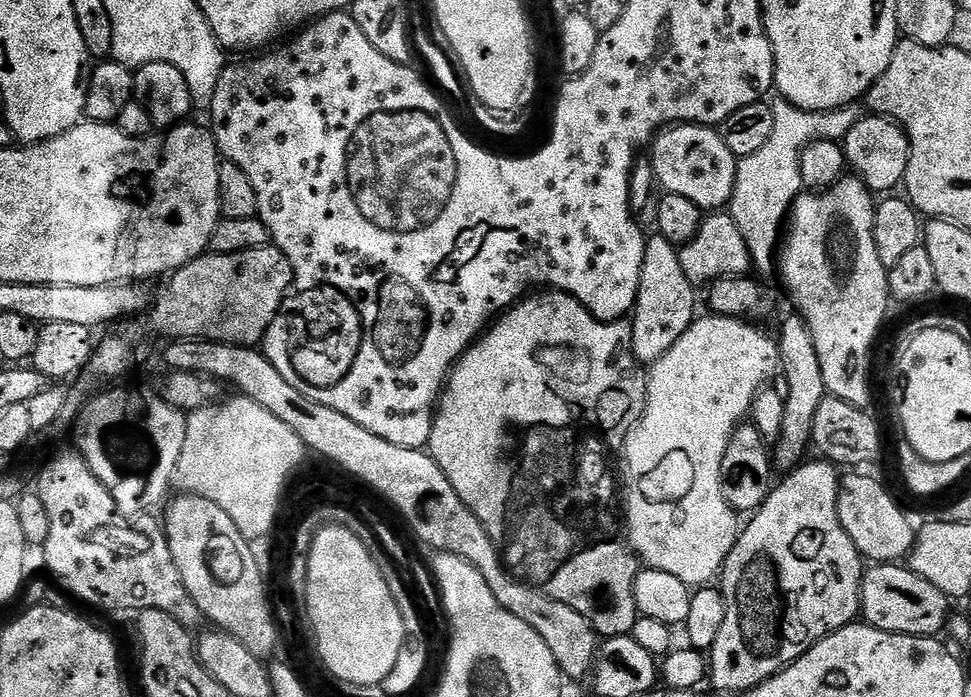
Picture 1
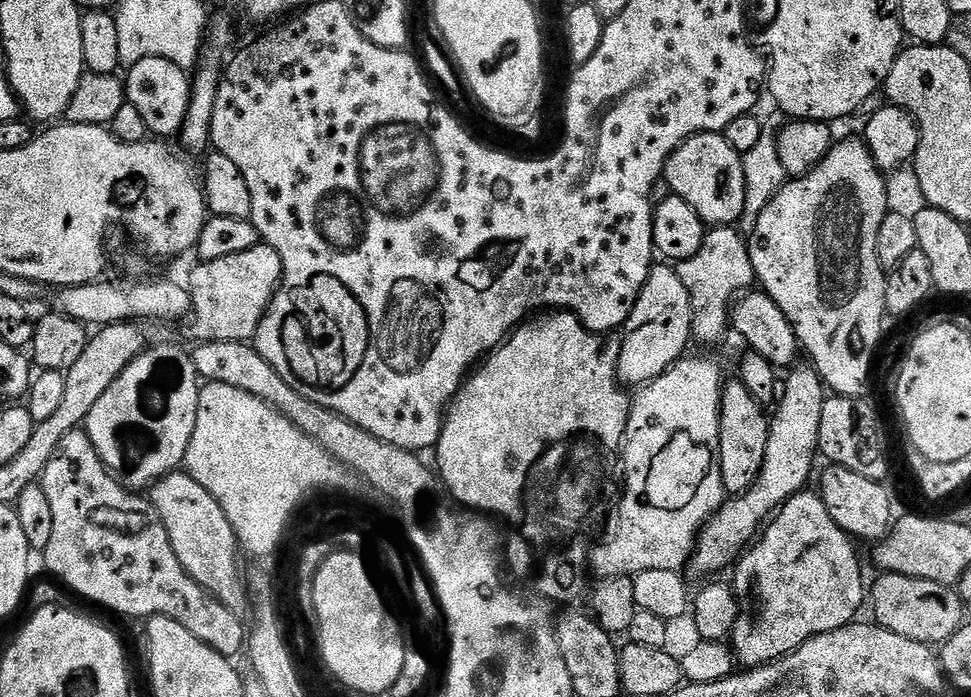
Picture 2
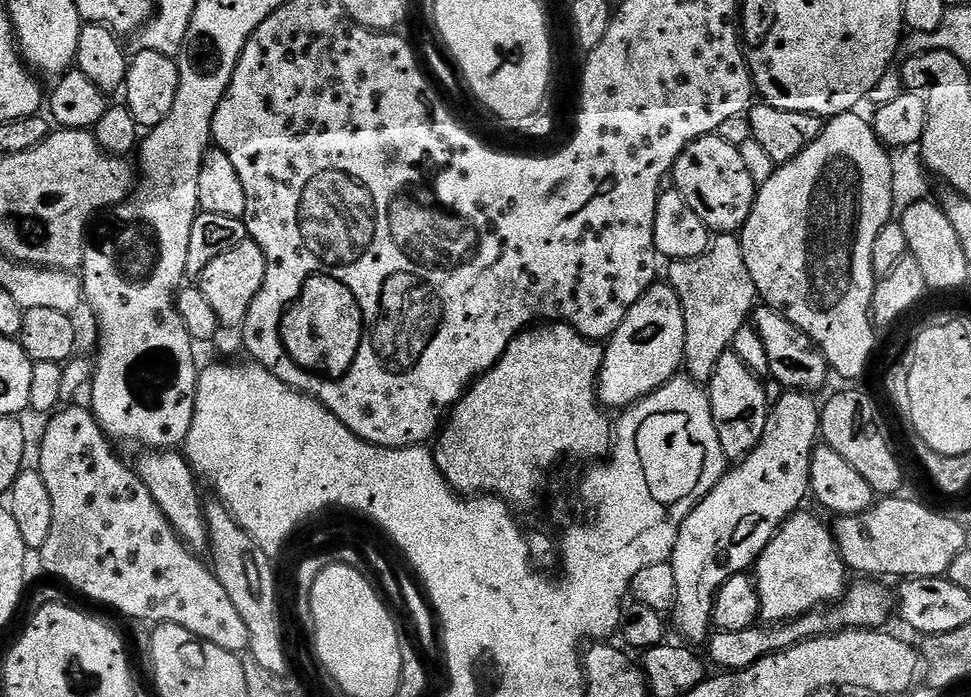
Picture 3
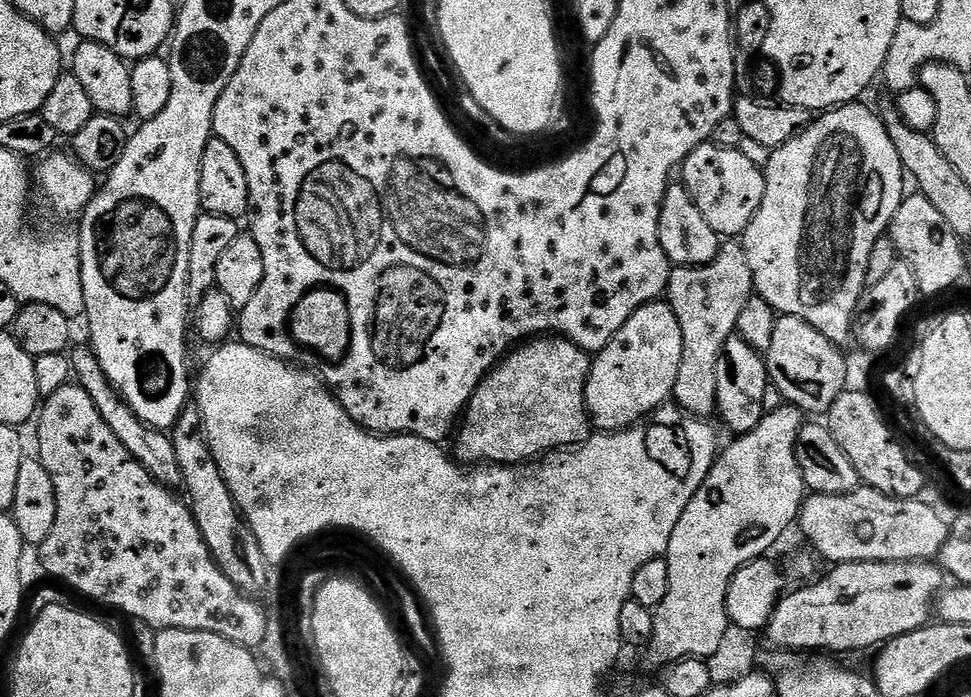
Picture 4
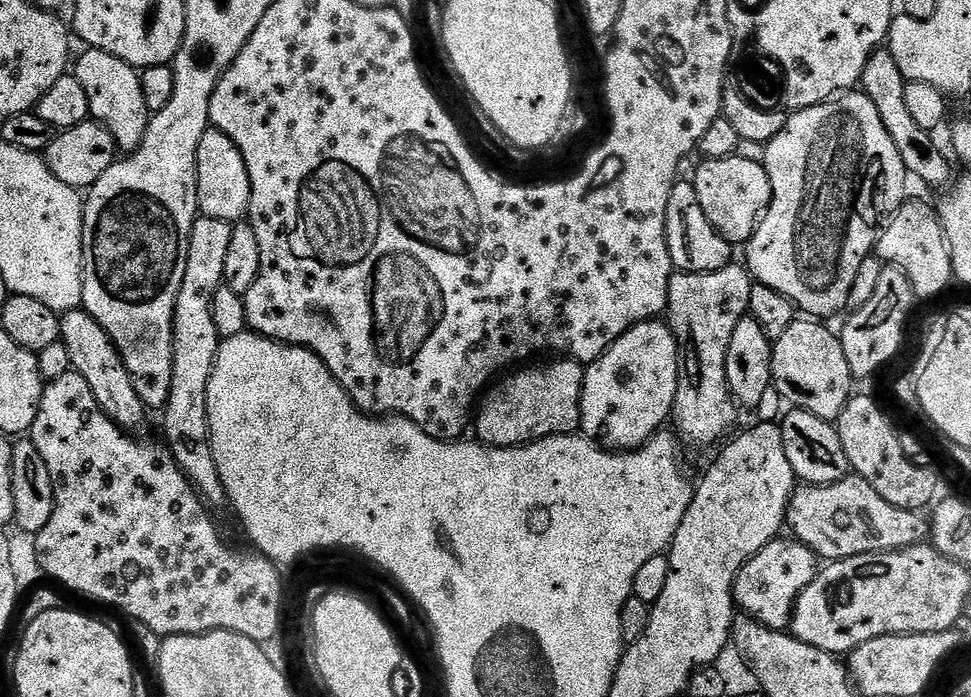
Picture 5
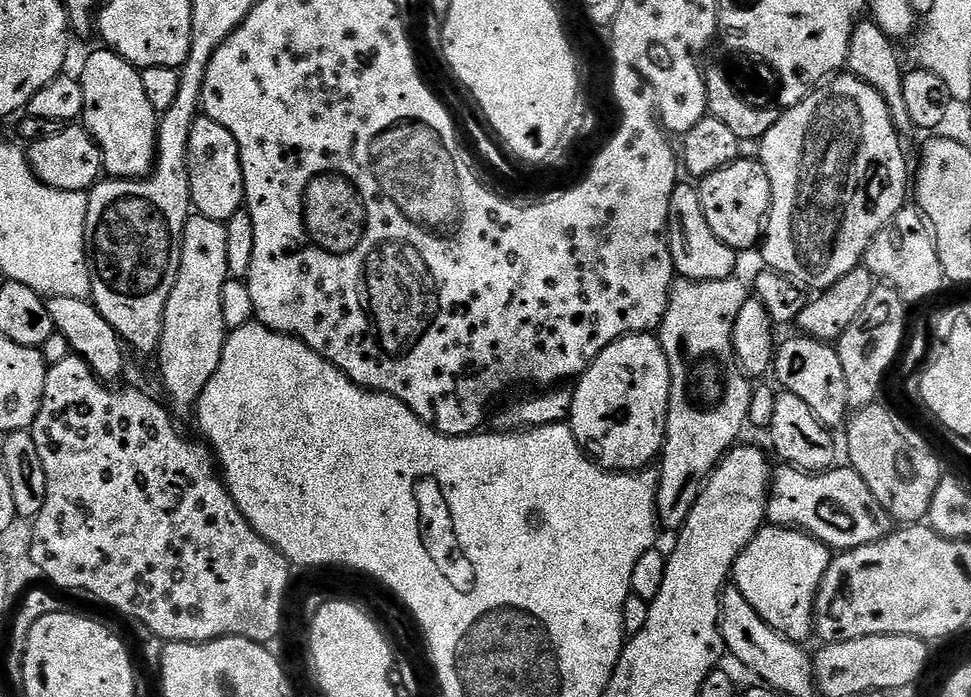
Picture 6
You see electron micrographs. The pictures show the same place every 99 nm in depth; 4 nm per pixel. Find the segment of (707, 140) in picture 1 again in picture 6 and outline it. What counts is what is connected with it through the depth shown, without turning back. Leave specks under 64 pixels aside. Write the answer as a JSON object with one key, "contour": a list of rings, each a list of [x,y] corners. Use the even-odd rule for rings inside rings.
{"contour":[[[738,159],[730,166],[722,166],[722,170],[714,170],[714,174],[703,177],[699,181],[702,211],[706,214],[706,222],[710,222],[710,230],[726,242],[726,246],[744,254],[747,248],[761,243],[766,231],[768,212],[772,208],[772,187],[766,170],[759,159]]]}

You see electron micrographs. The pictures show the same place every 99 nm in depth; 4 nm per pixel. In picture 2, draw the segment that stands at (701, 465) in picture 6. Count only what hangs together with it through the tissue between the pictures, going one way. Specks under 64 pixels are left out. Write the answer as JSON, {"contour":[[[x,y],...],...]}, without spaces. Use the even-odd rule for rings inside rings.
{"contour":[[[736,226],[709,227],[704,233],[702,250],[698,250],[694,258],[686,258],[675,265],[678,278],[682,278],[682,286],[686,286],[690,294],[695,343],[708,344],[711,340],[720,340],[724,335],[729,335],[734,301],[757,283],[749,241],[746,236],[744,240],[738,229]]]}

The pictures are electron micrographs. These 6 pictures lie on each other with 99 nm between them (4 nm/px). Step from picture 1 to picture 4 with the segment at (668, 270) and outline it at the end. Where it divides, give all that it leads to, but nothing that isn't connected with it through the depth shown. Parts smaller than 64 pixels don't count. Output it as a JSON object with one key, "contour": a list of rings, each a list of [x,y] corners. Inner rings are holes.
{"contour":[[[653,300],[639,308],[603,350],[595,353],[584,395],[591,427],[621,432],[664,407],[673,399],[678,366],[682,366],[682,326],[667,302]]]}

